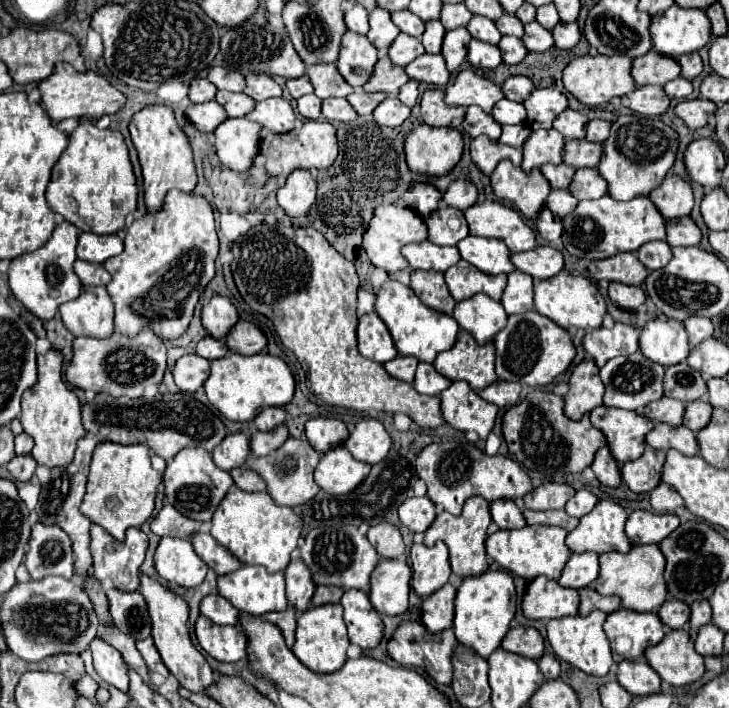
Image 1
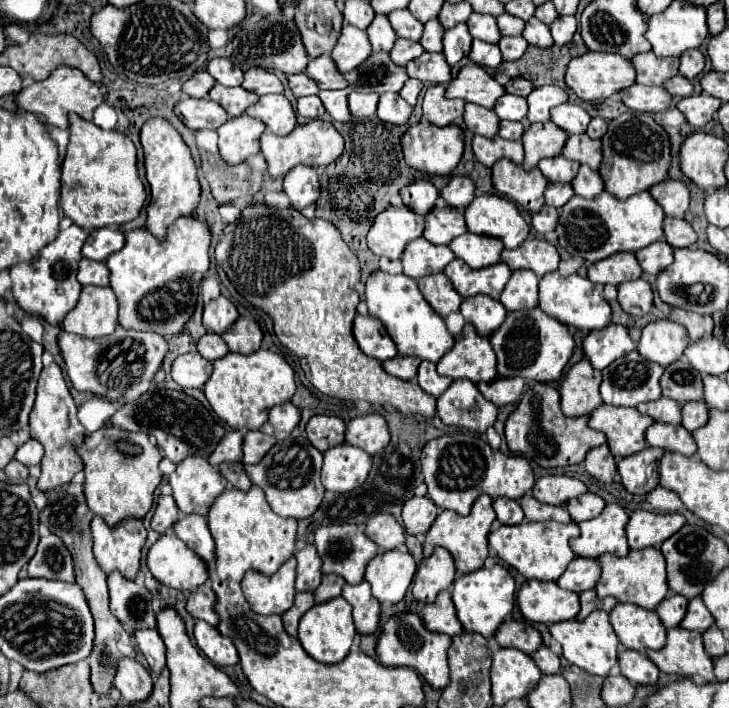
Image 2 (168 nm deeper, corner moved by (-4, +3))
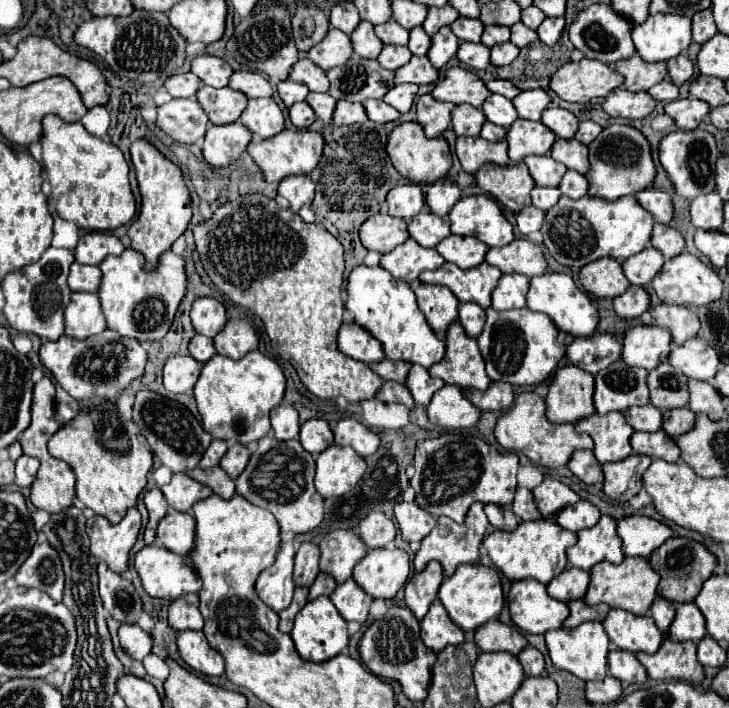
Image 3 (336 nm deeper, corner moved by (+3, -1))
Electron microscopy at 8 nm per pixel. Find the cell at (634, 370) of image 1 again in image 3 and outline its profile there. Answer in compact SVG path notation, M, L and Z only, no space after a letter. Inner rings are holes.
M622 360L610 364L596 374L594 406L598 414L608 414L612 410L628 410L630 406L646 406L648 372L642 368L630 368Z

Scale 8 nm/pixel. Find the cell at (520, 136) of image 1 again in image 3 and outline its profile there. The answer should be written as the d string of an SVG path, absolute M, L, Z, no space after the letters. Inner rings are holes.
M486 122L480 130L480 138L484 138L484 140L504 140L506 138L506 128Z

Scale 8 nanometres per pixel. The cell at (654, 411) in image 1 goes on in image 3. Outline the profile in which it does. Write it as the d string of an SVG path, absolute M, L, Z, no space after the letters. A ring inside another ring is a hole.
M652 404L648 406L634 406L624 412L626 422L634 430L644 430L644 432L658 432L662 428L662 412L654 408Z

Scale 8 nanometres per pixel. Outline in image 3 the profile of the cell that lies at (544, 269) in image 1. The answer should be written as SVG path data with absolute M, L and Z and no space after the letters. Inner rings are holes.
M516 238L512 244L502 248L490 248L486 262L500 268L502 272L522 272L524 276L542 276L546 270L546 258L538 244Z

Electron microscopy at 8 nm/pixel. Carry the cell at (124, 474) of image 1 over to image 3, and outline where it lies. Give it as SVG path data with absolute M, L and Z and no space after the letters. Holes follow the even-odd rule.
M116 400L90 406L74 420L64 424L48 442L54 458L66 462L76 474L76 498L96 514L118 524L126 510L136 506L138 494L146 486L146 474L152 468L152 452L144 448L136 434L128 434L116 408Z

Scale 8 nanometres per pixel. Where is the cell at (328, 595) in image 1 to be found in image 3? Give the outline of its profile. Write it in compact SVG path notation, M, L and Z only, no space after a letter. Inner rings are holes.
M320 572L318 574L318 578L314 580L314 584L310 586L310 594L308 594L308 600L316 600L318 596L328 596L328 594L332 594L334 592L334 588L336 588L336 580L330 576L330 574L324 574L324 572Z

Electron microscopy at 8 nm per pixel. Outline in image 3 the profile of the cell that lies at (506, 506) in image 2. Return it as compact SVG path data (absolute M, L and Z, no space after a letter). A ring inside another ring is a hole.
M486 504L484 512L486 512L490 524L494 528L498 528L498 530L514 530L518 526L518 520L516 520L516 516L514 516L514 512L510 508Z

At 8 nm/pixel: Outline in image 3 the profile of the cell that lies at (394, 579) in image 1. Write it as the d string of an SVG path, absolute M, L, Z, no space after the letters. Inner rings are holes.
M400 548L370 550L356 566L352 578L372 598L394 598L410 572L408 554Z

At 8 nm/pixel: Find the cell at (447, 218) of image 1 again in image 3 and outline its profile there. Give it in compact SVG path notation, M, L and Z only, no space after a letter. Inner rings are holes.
M420 212L416 214L408 224L410 238L414 238L424 248L434 248L438 242L442 242L446 236L450 236L450 224L448 218Z

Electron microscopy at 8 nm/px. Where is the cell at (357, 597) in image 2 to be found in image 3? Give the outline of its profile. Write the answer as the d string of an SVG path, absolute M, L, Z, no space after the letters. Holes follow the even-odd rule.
M352 578L338 584L330 598L332 598L334 606L338 608L338 612L342 614L344 620L348 620L348 622L356 620L360 624L366 622L372 598L366 596L366 592Z

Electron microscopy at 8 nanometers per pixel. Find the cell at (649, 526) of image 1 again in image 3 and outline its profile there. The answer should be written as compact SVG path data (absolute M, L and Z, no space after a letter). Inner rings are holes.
M626 516L616 522L624 556L648 558L674 532L670 526L648 516Z

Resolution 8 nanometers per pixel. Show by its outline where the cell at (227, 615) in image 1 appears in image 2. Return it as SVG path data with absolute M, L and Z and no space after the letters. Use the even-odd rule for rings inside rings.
M205 582L205 586L199 586L191 596L189 596L189 602L187 602L187 610L193 618L199 618L199 620L205 620L209 622L211 626L217 626L219 618L217 618L217 612L215 612L215 594L213 594L213 588L209 586L209 582Z

